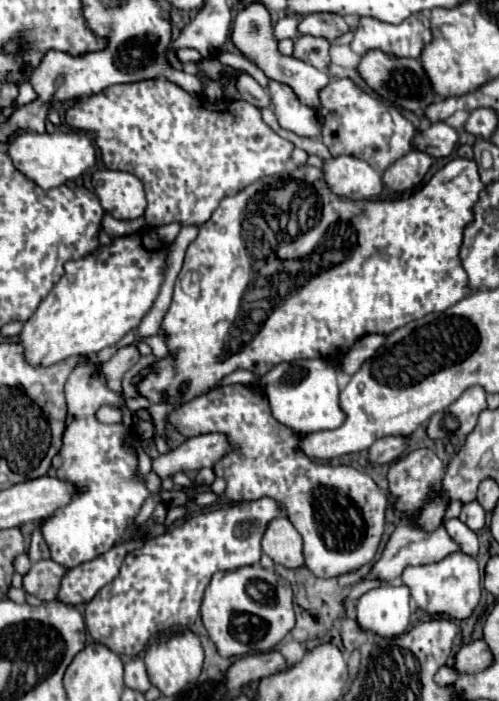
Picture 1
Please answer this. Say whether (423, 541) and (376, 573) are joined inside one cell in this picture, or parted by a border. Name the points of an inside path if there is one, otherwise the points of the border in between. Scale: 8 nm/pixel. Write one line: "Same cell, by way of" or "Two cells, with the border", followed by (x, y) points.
Same cell, by way of (383, 567)

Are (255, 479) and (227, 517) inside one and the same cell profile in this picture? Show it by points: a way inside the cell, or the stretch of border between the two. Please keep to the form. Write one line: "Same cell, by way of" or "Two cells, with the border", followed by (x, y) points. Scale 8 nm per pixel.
Two cells, with the border (230, 503), (240, 503), (244, 501)

